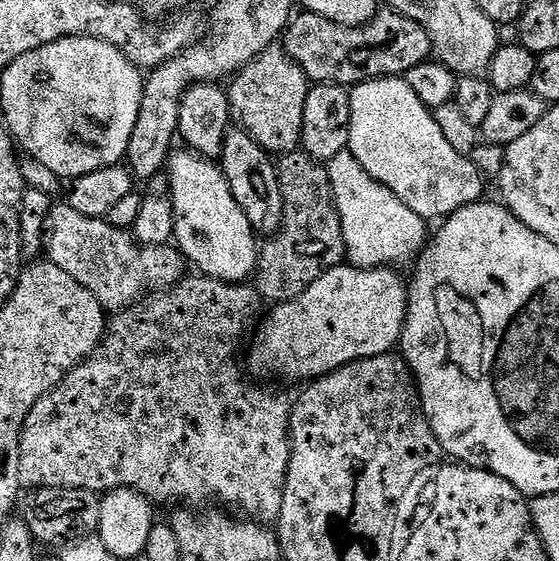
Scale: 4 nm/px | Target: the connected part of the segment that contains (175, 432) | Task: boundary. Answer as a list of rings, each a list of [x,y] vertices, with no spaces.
[[[185,277],[174,287],[149,298],[143,305],[129,307],[111,316],[106,327],[106,338],[98,357],[93,357],[80,364],[68,374],[67,379],[56,388],[49,391],[43,399],[34,405],[24,423],[18,440],[18,462],[22,469],[25,484],[32,489],[45,487],[65,487],[75,491],[90,491],[107,493],[127,489],[137,491],[146,496],[153,505],[160,503],[208,503],[213,499],[221,503],[221,508],[241,511],[241,516],[261,525],[272,525],[277,522],[282,513],[284,490],[288,480],[290,459],[292,457],[292,409],[284,395],[276,391],[263,391],[252,383],[244,380],[244,371],[236,360],[236,354],[248,335],[252,326],[257,326],[260,315],[262,296],[255,286],[227,283],[221,279],[207,277]]]

